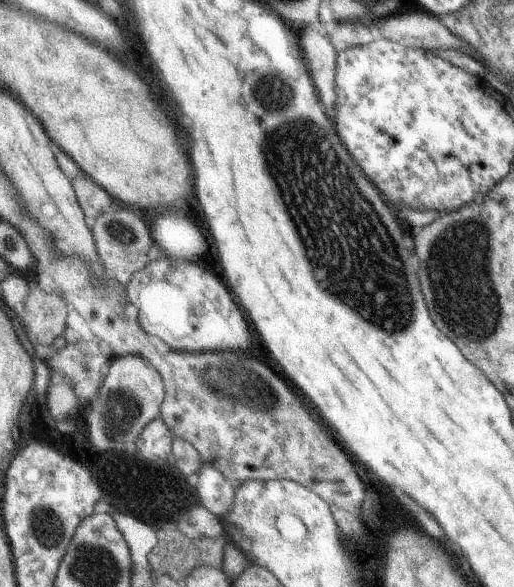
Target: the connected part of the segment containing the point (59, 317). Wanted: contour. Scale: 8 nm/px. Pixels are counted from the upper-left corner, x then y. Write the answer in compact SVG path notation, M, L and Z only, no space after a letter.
M33 285L30 295L28 295L26 305L18 311L19 319L26 334L34 337L39 344L52 346L56 337L63 337L66 329L66 319L68 319L70 308L63 297L55 294L46 294L38 285Z

